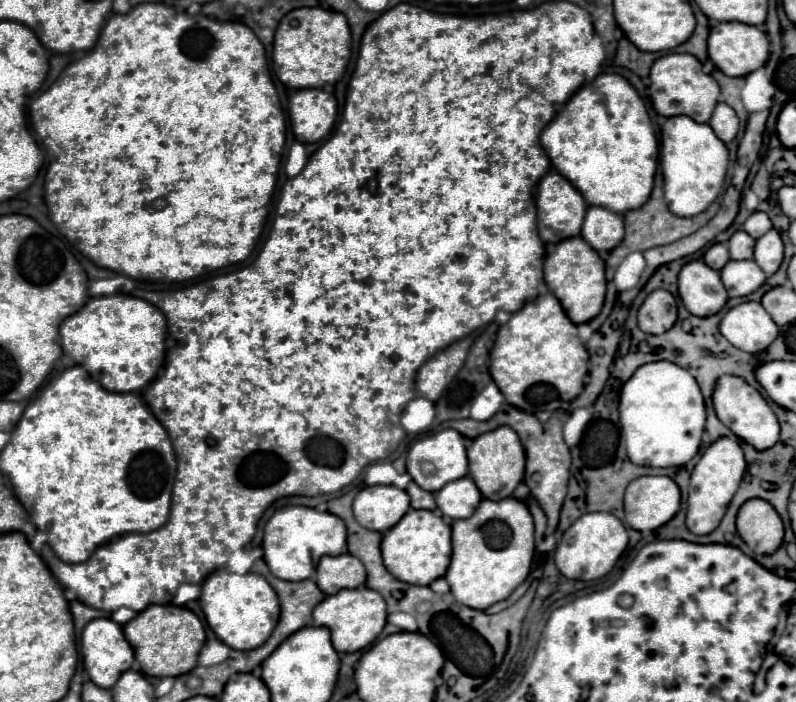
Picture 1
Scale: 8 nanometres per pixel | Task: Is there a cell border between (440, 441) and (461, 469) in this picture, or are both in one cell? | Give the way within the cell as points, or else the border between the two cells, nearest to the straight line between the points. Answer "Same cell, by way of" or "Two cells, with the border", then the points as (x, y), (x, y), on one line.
Same cell, by way of (452, 457)

